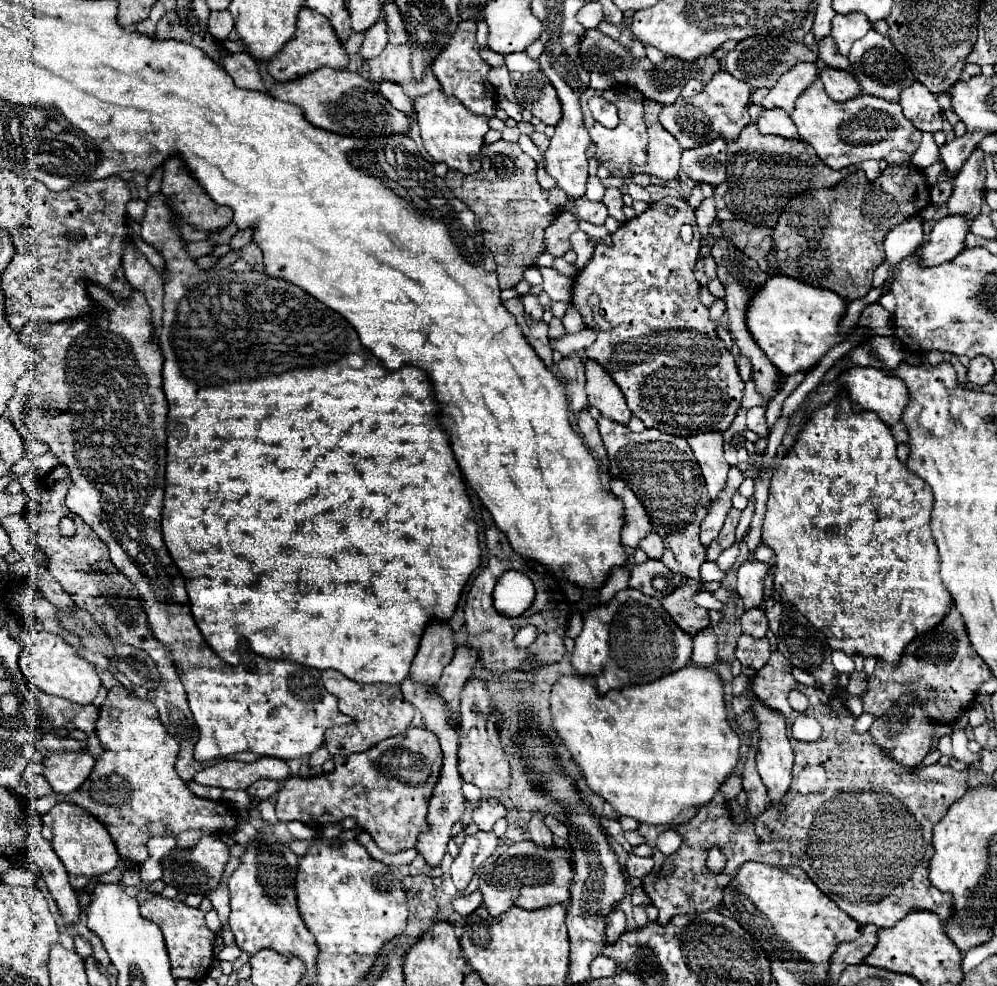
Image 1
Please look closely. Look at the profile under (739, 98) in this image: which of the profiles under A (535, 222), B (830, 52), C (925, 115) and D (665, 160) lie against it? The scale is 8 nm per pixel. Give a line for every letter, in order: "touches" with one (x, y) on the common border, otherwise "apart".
A: apart
B: apart
C: apart
D: touches (668, 131)

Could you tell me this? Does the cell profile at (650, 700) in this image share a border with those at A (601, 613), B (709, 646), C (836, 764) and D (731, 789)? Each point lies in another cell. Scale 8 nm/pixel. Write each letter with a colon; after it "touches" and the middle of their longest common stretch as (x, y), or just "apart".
A: touches (626, 686)
B: touches (699, 665)
C: touches (700, 807)
D: touches (725, 781)

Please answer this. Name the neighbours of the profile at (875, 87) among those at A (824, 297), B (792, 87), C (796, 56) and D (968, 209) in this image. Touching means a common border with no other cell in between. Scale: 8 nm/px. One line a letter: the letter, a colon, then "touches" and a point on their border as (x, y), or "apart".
A: apart
B: apart
C: apart
D: apart

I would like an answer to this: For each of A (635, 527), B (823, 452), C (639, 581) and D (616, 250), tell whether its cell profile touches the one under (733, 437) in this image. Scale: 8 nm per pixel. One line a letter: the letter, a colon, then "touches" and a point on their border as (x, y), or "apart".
A: apart
B: apart
C: apart
D: touches (733, 420)

